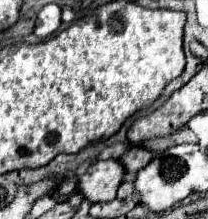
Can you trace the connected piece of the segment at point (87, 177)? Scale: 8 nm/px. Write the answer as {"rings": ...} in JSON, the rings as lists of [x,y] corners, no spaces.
{"rings":[[[96,159],[88,165],[88,171],[78,175],[78,193],[90,203],[104,203],[114,199],[116,189],[124,177],[124,167],[116,159]]]}

